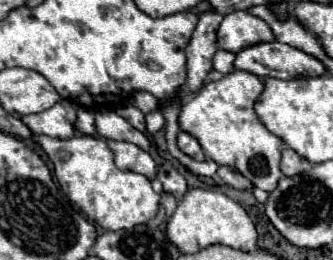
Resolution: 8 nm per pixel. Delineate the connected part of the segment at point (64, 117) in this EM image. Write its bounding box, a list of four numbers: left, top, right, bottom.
[21,98,77,138]

